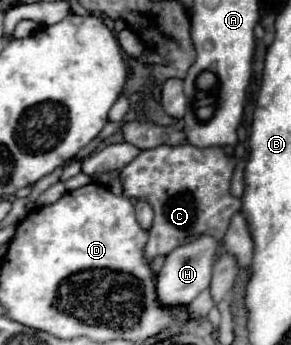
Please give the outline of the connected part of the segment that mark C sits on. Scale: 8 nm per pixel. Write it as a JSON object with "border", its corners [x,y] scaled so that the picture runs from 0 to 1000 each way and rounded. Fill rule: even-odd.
{"border":[[[646,412],[612,423],[543,423],[488,435],[412,499],[419,551],[440,574],[502,580],[529,609],[522,684],[495,713],[495,748],[522,759],[536,742],[570,742],[667,684],[729,684],[763,701],[790,632],[825,609],[825,580],[790,562],[790,522],[818,458],[756,423],[674,429]]]}

